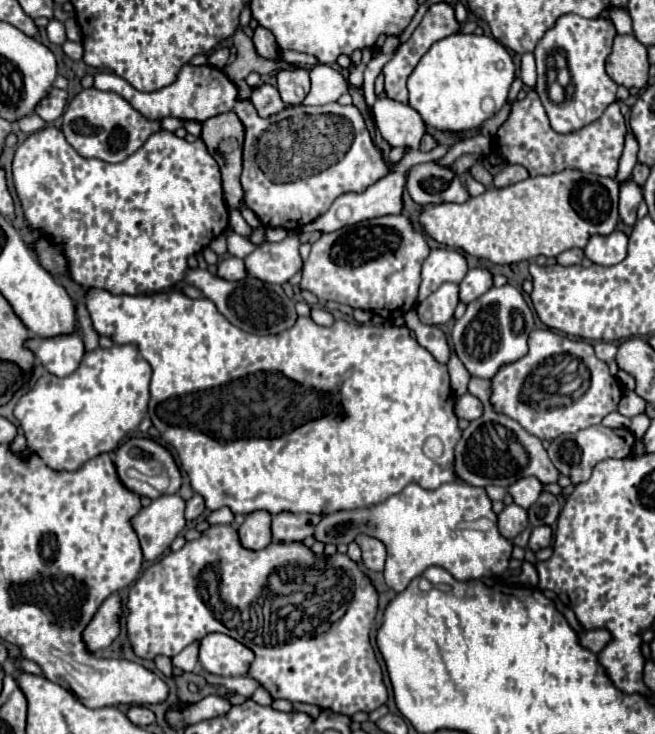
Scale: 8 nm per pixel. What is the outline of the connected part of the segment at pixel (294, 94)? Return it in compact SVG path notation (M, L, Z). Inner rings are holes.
M304 67L296 69L278 69L276 71L278 91L286 105L302 103L310 91L310 77Z

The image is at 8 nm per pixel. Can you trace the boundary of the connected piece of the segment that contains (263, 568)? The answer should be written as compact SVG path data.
M210 525L206 531L202 531L202 535L198 539L188 541L180 551L172 551L166 557L162 557L160 561L156 561L154 565L150 565L138 577L138 581L132 585L130 597L128 597L128 607L130 607L130 615L128 615L130 643L132 643L134 653L142 659L156 659L158 655L174 657L192 641L200 641L208 633L218 631L218 633L234 637L236 641L244 643L246 647L250 647L256 653L256 661L252 663L248 675L254 677L264 689L268 689L274 699L288 699L292 703L294 701L310 703L320 709L332 709L332 711L344 713L344 715L354 715L358 711L370 713L388 701L388 689L382 679L382 669L380 669L376 653L370 645L370 625L378 613L378 593L376 593L372 581L366 577L366 573L348 555L340 553L340 563L324 563L324 569L322 569L322 567L318 567L318 557L302 541L292 541L292 543L276 543L274 541L266 549L252 551L240 543L240 537L238 537L238 531L234 525Z

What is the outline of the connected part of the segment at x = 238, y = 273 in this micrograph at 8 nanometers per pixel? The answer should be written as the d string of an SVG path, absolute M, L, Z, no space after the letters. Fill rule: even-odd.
M226 257L218 263L218 277L226 279L226 281L240 281L246 277L246 269L244 269L244 261L238 257Z

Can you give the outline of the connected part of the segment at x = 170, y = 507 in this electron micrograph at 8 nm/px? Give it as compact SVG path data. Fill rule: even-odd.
M160 495L132 519L144 559L154 561L166 553L184 529L184 499L180 495Z

